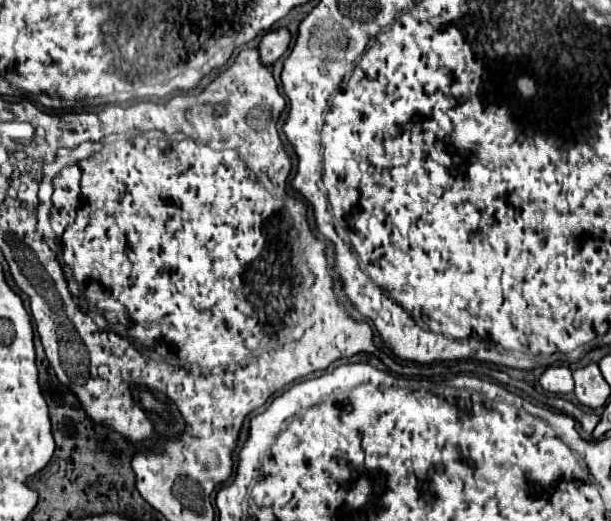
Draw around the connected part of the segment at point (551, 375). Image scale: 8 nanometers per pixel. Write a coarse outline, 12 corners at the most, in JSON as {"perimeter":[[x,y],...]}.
{"perimeter":[[548,367],[540,385],[550,393],[574,389],[568,367]]}

